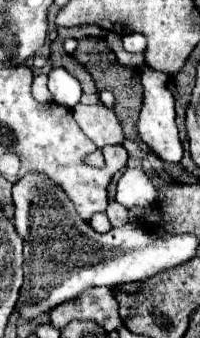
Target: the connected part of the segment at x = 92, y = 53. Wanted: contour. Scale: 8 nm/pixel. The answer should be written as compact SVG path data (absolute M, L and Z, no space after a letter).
M91 37L81 39L77 51L73 53L73 57L87 67L87 71L93 75L95 85L97 85L99 91L101 91L101 89L107 89L107 91L111 91L111 93L115 95L113 111L115 111L115 115L117 115L117 119L119 119L119 123L121 123L121 127L123 127L123 135L125 135L127 139L139 143L141 149L149 151L149 149L139 141L137 131L135 131L135 123L137 123L137 119L139 119L139 109L141 109L141 103L143 103L143 87L141 87L141 81L139 81L139 71L133 69L133 67L121 65L121 63L117 61L117 57L115 57L113 51L105 51L105 41L101 41L101 39L91 39Z

